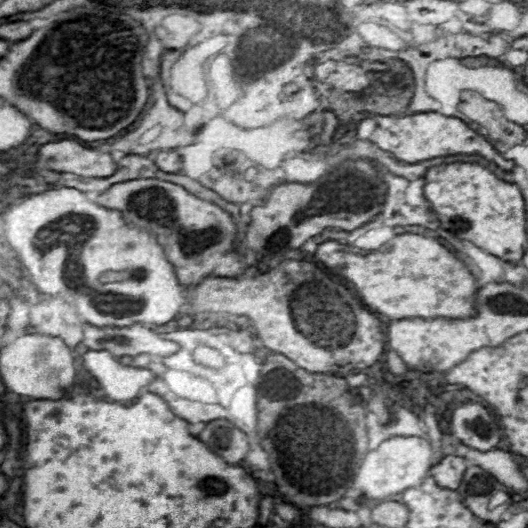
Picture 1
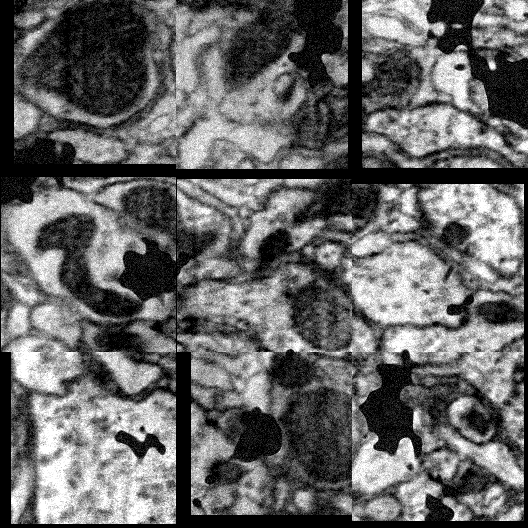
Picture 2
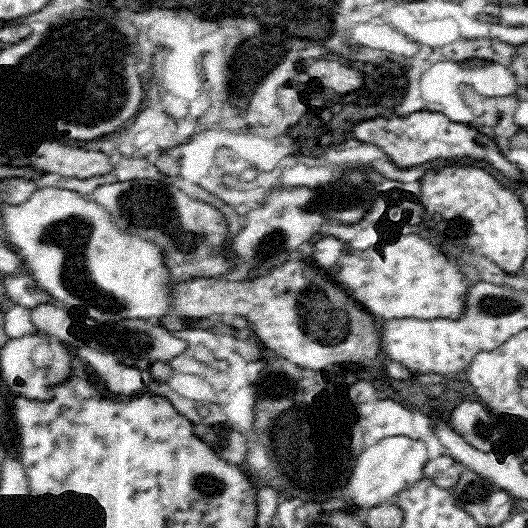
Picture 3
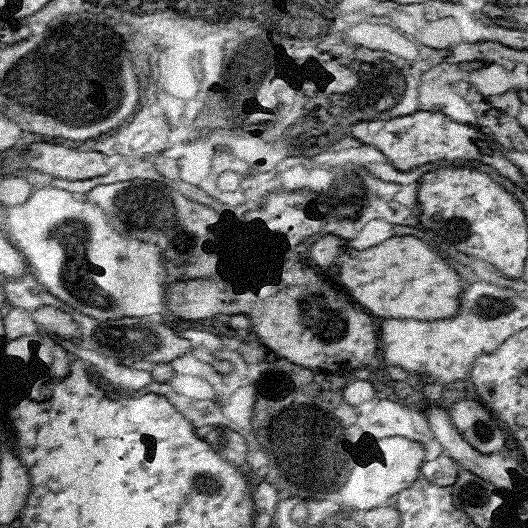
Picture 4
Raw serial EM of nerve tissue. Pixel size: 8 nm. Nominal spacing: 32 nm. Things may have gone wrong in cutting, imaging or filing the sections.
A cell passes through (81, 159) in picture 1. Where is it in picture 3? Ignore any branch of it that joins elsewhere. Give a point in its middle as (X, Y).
(71, 162)

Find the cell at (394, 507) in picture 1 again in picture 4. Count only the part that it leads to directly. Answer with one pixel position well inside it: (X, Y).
(379, 521)

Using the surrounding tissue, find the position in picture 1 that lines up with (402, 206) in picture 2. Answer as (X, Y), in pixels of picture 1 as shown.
(406, 199)

